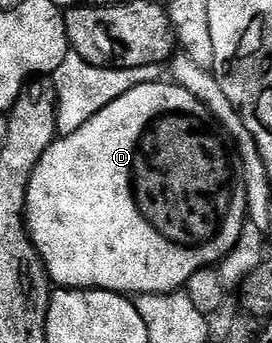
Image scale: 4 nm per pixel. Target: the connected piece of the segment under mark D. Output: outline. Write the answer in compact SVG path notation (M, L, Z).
M161 82L161 83L159 83L159 84L143 84L143 85L142 85L142 86L138 86L138 87L137 87L137 88L136 88L136 91L134 91L134 92L127 92L127 93L126 93L126 94L122 94L122 98L121 98L121 99L120 99L120 100L116 100L116 101L115 101L115 102L114 102L114 103L113 103L113 104L112 104L112 107L110 107L110 108L103 108L103 109L102 109L102 110L98 110L98 114L97 114L97 115L96 115L96 116L95 116L95 117L94 117L94 118L90 118L90 122L89 122L89 123L88 123L88 124L87 124L87 125L86 125L86 126L82 126L82 127L81 127L81 128L80 128L80 131L78 131L78 132L75 132L75 133L74 133L74 135L72 135L72 137L70 137L70 138L60 138L60 139L57 139L57 141L56 141L56 143L55 143L55 145L54 145L54 147L52 147L52 148L51 148L51 150L49 150L49 152L48 152L48 154L47 154L47 156L44 156L44 157L43 157L43 158L42 158L42 162L41 162L41 163L40 163L40 167L39 167L39 169L38 169L38 171L36 171L36 172L35 172L35 174L34 174L34 175L32 175L32 186L31 186L31 189L30 189L30 231L31 231L31 233L32 233L32 240L33 240L33 242L35 242L35 244L37 244L37 246L38 246L38 247L39 247L39 249L40 249L40 257L42 257L42 259L44 259L44 261L46 261L46 267L47 267L47 269L48 269L48 275L49 275L49 277L52 277L52 278L54 278L54 280L55 280L55 283L56 283L56 284L57 284L57 285L60 285L60 286L95 286L95 287L97 287L97 288L99 288L99 289L101 289L101 290L103 290L103 291L105 291L105 292L118 292L118 293L121 293L121 294L139 294L139 293L141 293L141 292L174 292L174 291L177 291L177 288L178 288L178 286L184 286L184 285L187 285L187 282L188 282L188 279L189 279L189 278L190 278L190 274L194 274L194 273L195 273L195 272L196 272L196 271L198 271L198 270L199 270L199 269L200 269L200 268L206 268L206 267L209 267L209 266L212 266L212 265L215 265L215 264L216 264L216 263L217 263L217 262L220 262L220 261L221 261L221 260L223 260L223 259L224 259L224 256L225 256L225 253L228 253L228 252L229 252L229 251L231 251L231 249L232 249L232 248L233 248L233 245L235 245L235 244L236 244L236 243L237 243L237 242L238 242L238 240L239 240L239 236L240 236L240 231L241 231L241 228L242 228L242 227L243 227L243 225L244 225L244 224L245 224L245 221L247 221L247 220L248 220L248 207L247 207L247 206L246 206L246 182L245 182L245 181L244 181L244 180L241 180L241 178L240 178L240 158L239 158L239 155L238 155L238 153L237 153L237 151L236 151L236 149L235 149L235 147L232 147L232 146L228 146L228 149L226 149L226 150L225 150L225 152L224 152L224 140L225 140L225 144L226 144L226 136L225 136L225 133L224 133L224 132L223 132L223 131L222 131L222 129L221 129L221 127L220 127L220 125L219 125L219 124L217 124L217 123L216 123L216 121L215 121L215 119L213 119L213 117L212 117L212 116L211 116L211 115L210 115L210 113L209 113L209 110L208 110L208 107L207 107L207 106L205 106L205 104L203 104L203 103L202 103L202 102L198 102L198 101L197 101L197 100L194 100L194 99L193 99L193 98L192 98L192 96L191 96L191 94L189 94L189 93L188 93L188 92L186 92L186 91L183 91L183 90L178 90L178 89L177 89L177 87L176 87L176 85L175 85L175 84L173 84L173 83L171 83L171 82Z

